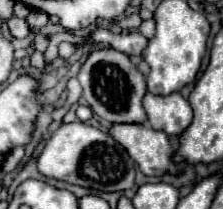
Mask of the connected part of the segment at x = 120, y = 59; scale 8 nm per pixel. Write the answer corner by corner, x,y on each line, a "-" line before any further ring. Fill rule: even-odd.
113,47
95,49
85,59
77,79
83,87
83,97
87,99
89,107
107,123
145,123
147,121
145,109
141,105
141,99
147,91
145,77
133,65
129,55

